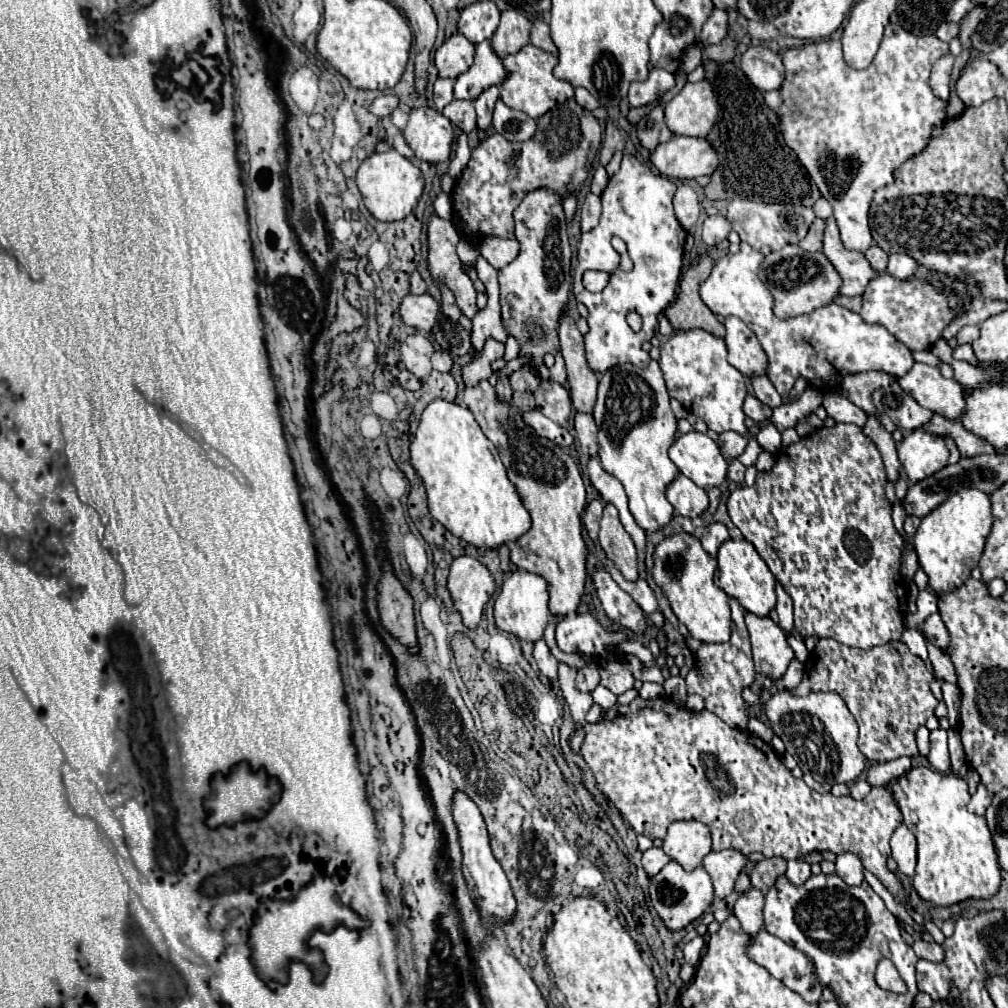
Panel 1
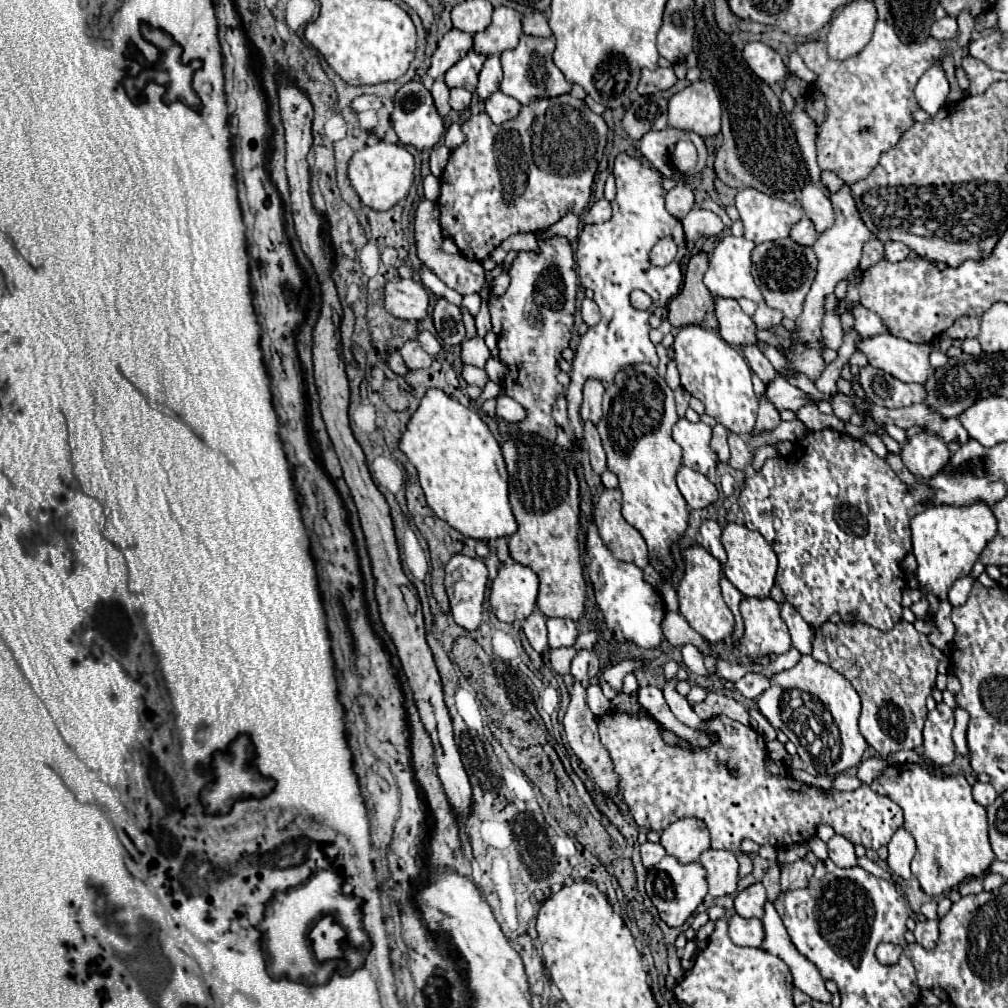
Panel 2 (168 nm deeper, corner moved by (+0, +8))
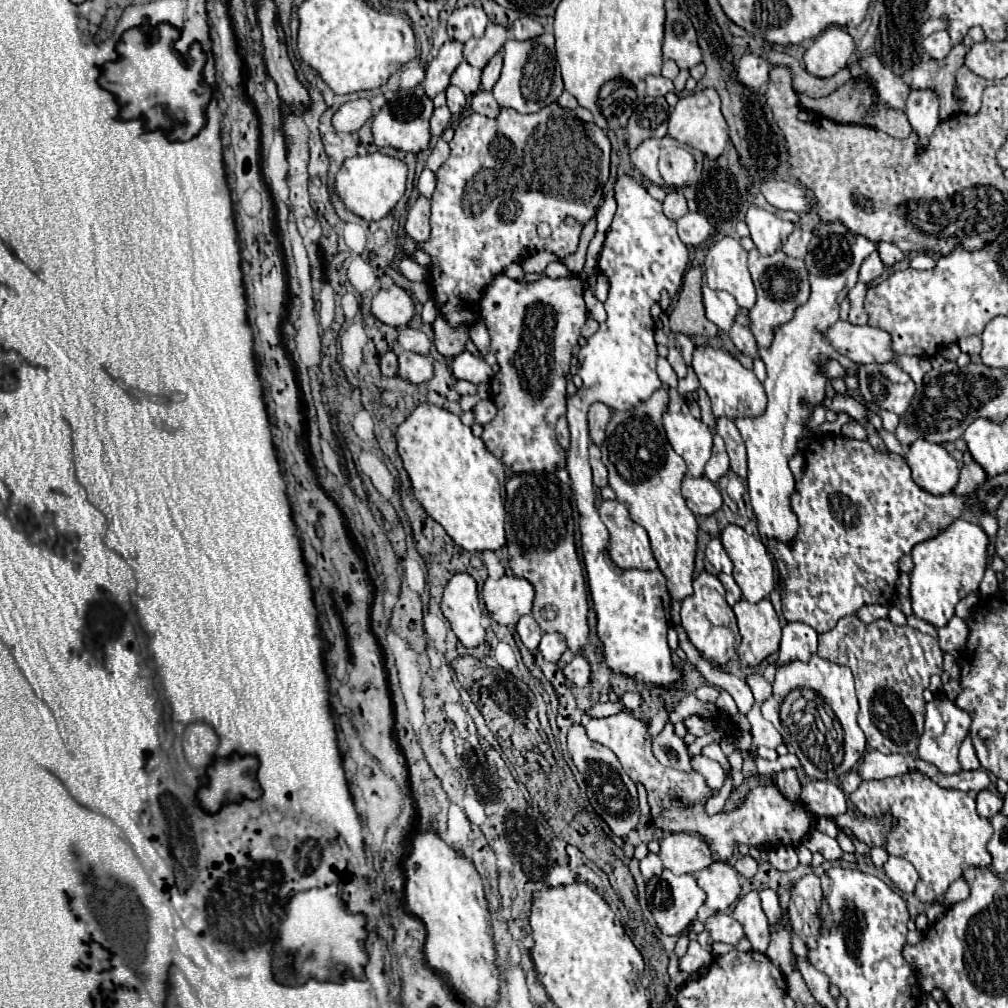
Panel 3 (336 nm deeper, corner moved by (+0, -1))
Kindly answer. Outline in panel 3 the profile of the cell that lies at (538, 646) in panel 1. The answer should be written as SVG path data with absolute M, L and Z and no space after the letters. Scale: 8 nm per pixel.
M531 614L519 618L519 622L517 622L517 634L519 634L521 642L523 642L531 652L537 650L539 640L541 640L541 628L539 628L539 624L535 622L535 618L533 618Z

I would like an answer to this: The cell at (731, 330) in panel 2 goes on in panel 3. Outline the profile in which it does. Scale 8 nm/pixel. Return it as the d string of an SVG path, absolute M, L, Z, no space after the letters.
M703 284L703 304L707 318L719 326L719 330L729 330L729 326L735 322L735 316L739 314L739 306L735 298L729 292L723 290L711 290L707 284Z

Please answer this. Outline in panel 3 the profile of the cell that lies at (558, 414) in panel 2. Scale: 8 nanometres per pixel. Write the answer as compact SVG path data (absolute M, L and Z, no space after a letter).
M561 416L559 418L559 422L557 422L557 440L559 440L559 444L567 450L569 448L569 428L567 428L567 420L565 420L565 416Z

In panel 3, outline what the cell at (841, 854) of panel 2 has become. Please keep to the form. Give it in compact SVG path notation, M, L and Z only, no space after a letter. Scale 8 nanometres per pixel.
M811 830L803 840L801 840L803 846L807 846L811 852L819 852L823 854L825 860L839 860L843 856L843 850L839 848L837 840L827 836L827 834L821 834L819 830Z

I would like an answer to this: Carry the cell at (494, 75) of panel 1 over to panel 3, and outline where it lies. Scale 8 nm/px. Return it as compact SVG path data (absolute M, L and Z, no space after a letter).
M461 62L459 68L455 70L453 78L451 78L451 84L459 86L459 88L465 92L465 96L471 96L471 94L475 94L475 92L479 90L479 86L481 86L481 70L469 66L467 62Z

